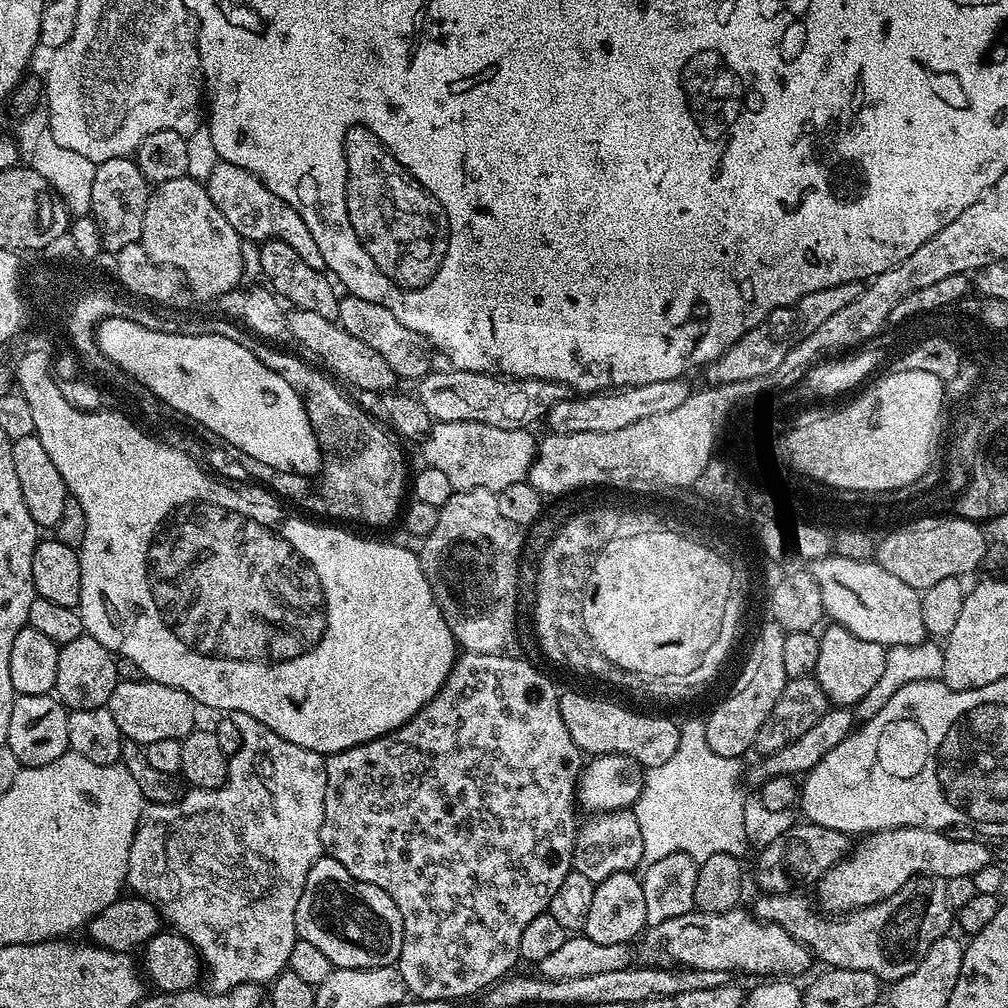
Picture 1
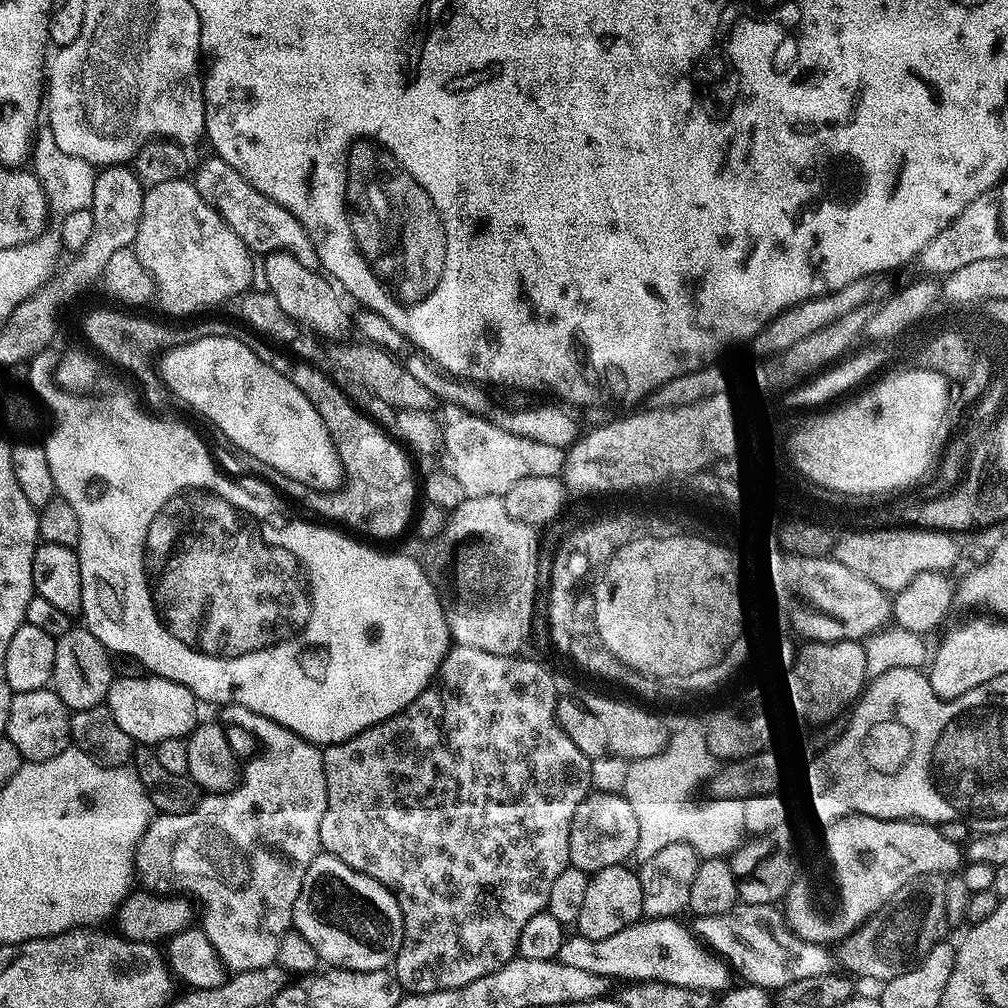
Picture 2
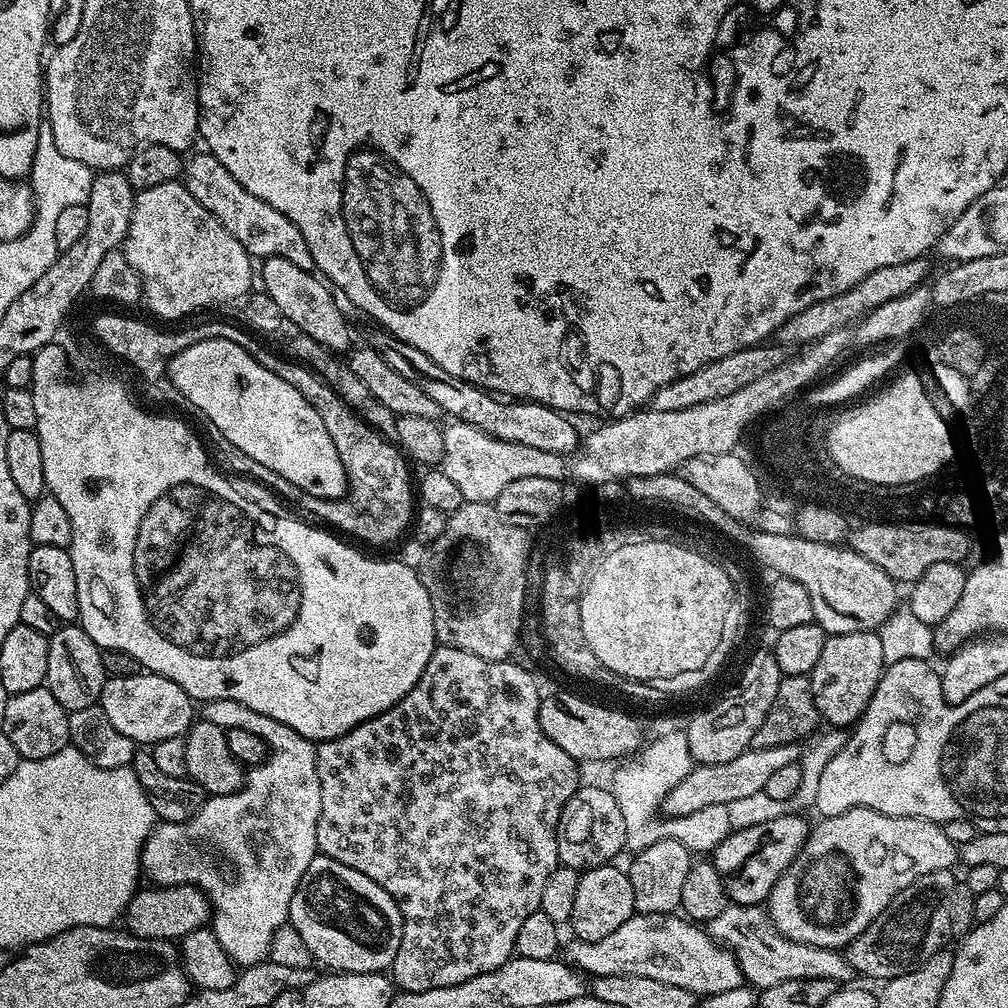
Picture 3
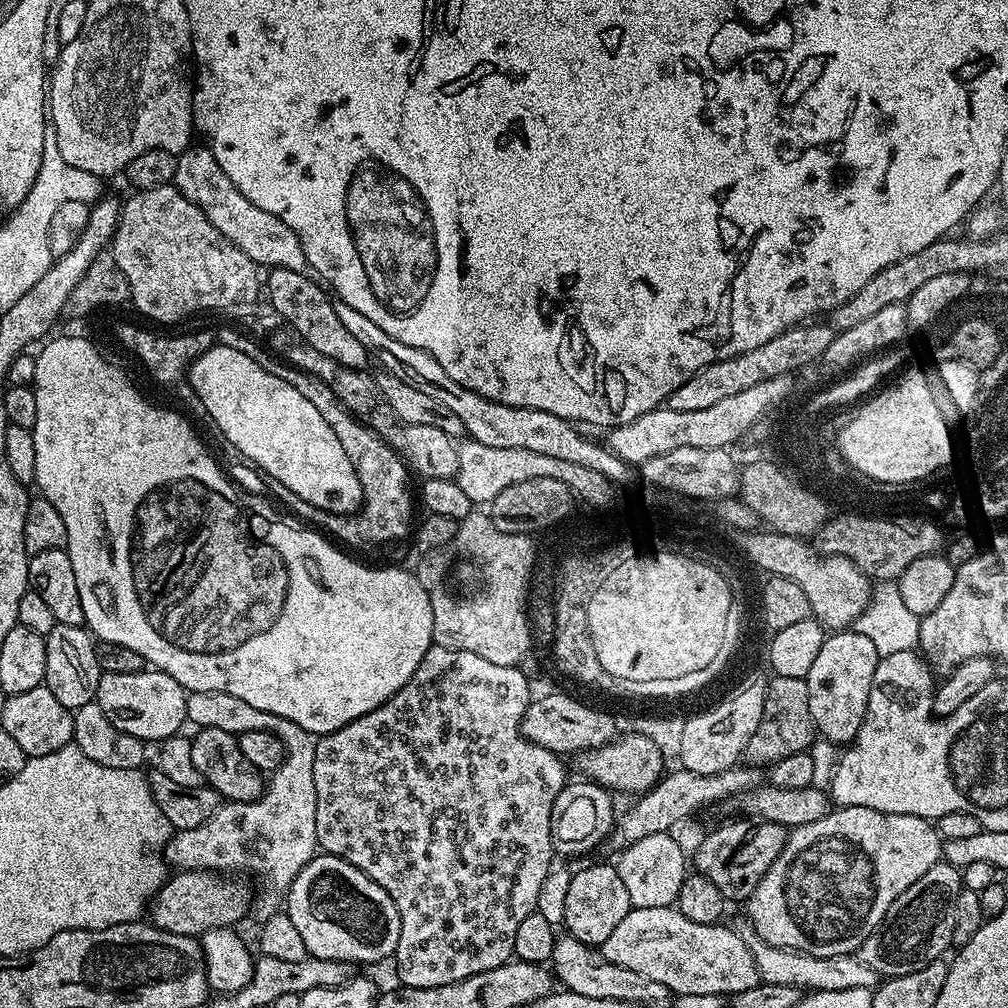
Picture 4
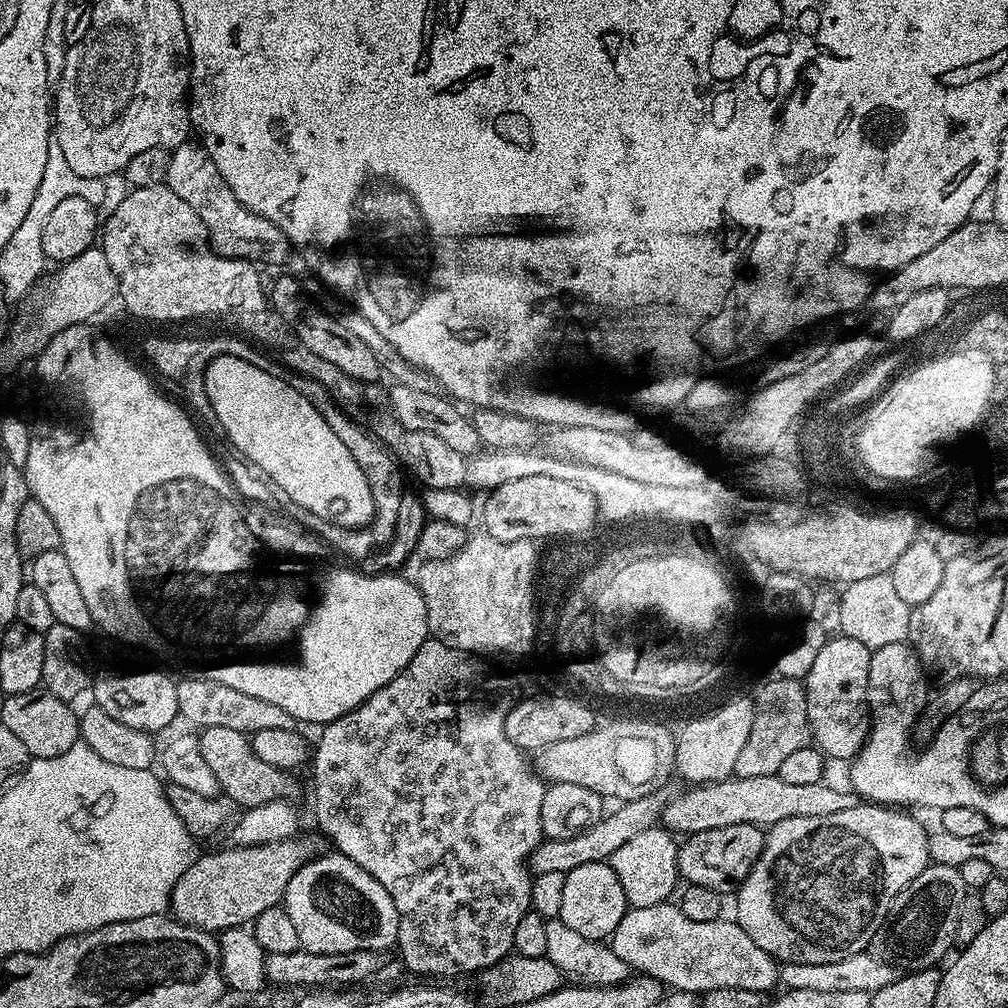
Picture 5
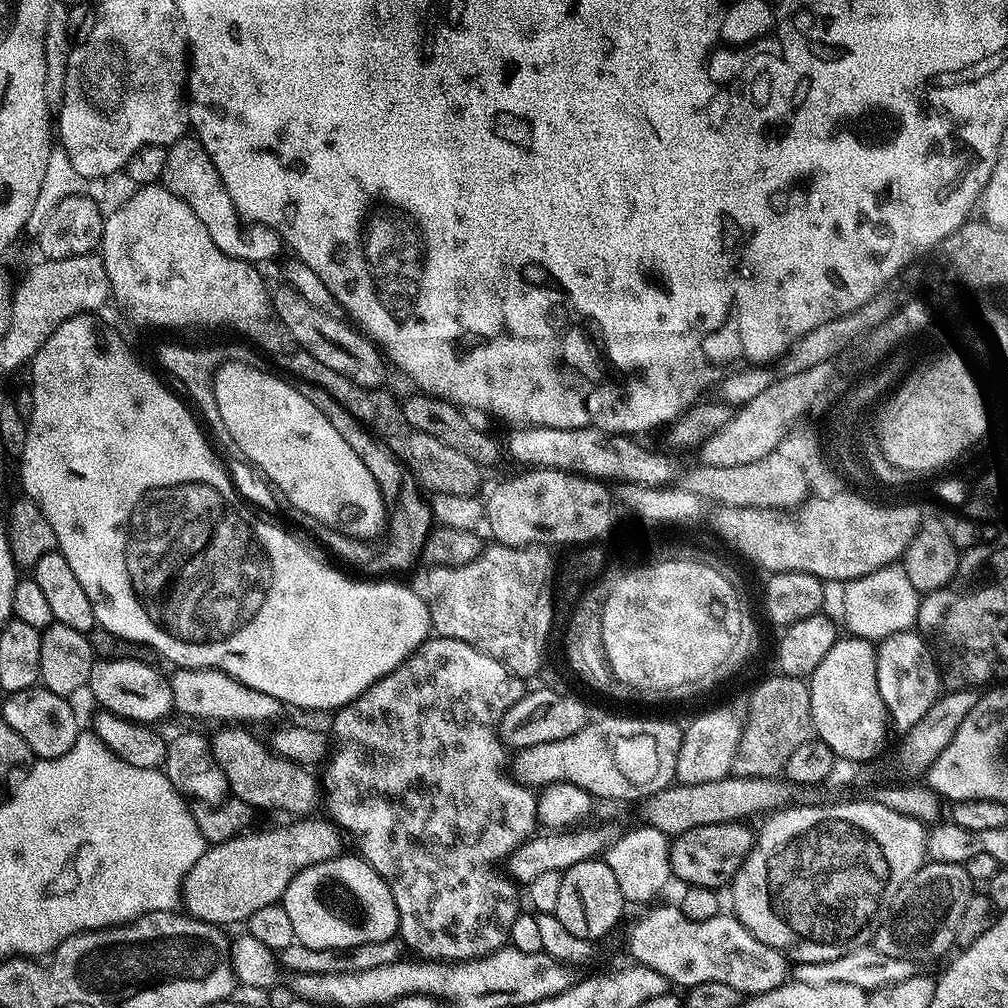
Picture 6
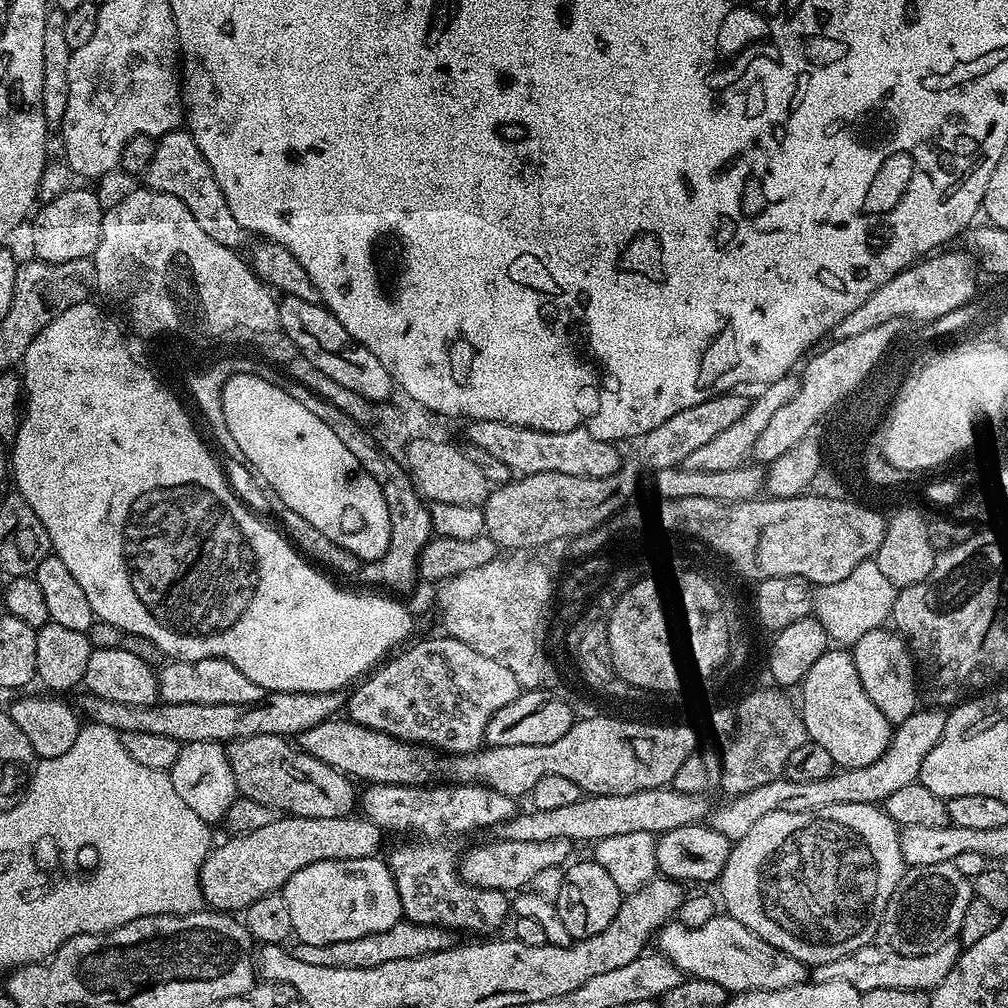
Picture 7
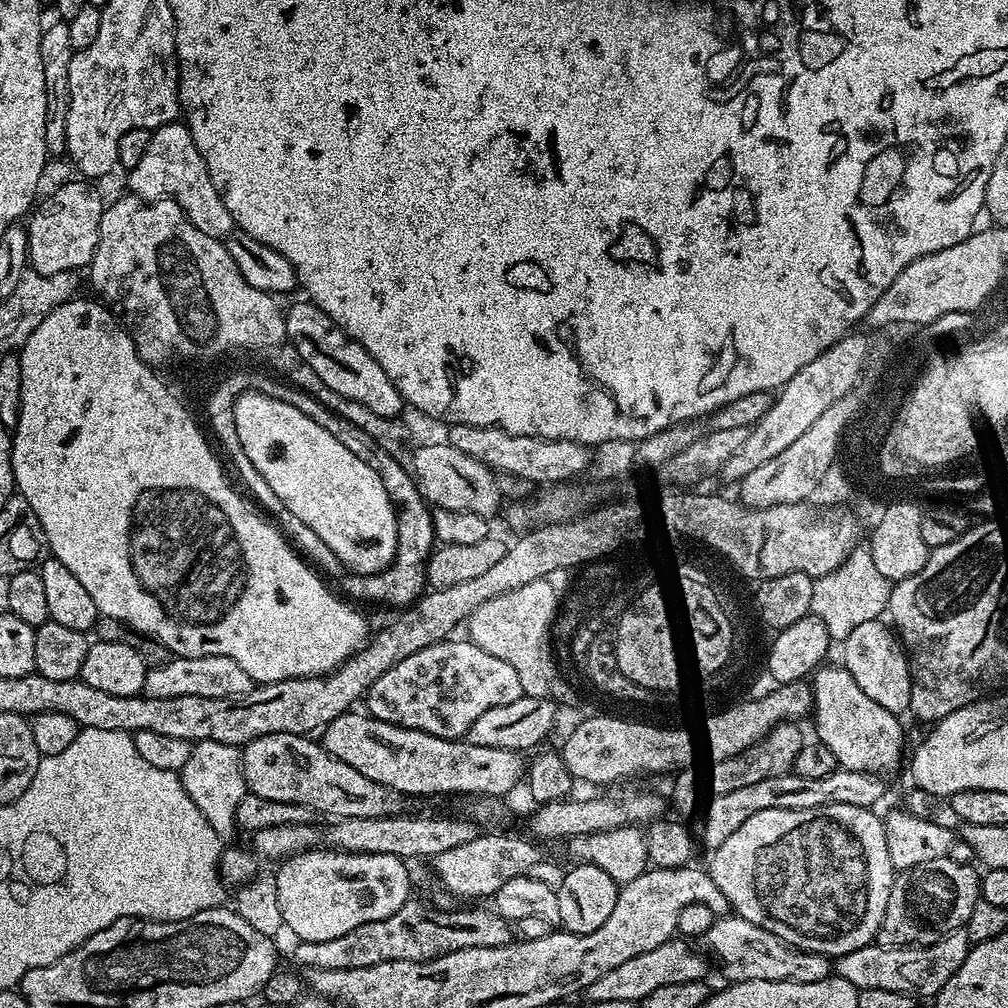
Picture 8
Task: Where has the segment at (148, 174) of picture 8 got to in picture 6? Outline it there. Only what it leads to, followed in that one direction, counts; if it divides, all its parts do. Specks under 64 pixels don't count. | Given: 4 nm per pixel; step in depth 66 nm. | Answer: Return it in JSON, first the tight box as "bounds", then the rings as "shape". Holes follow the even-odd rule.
{"bounds":[162,138,282,262],"shape":[[[195,138],[175,140],[165,154],[165,168],[162,177],[164,187],[170,190],[190,210],[194,210],[198,222],[206,226],[206,234],[214,241],[214,246],[222,250],[230,258],[247,260],[249,262],[261,262],[260,260],[272,260],[282,249],[280,235],[265,224],[245,226],[241,216],[236,213],[236,207],[230,202],[230,194],[226,194],[226,186],[222,186],[222,178],[210,162],[206,150]],[[241,224],[241,225],[240,225]],[[248,227],[248,228],[243,228]]]}

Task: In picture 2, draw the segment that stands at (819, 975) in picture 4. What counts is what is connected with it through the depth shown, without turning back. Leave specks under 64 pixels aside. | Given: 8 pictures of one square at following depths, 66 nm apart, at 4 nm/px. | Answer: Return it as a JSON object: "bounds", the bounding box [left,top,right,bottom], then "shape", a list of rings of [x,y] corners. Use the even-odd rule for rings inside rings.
{"bounds":[690,902,834,990],"shape":[[[738,902],[726,914],[697,916],[690,924],[695,939],[711,950],[746,984],[779,990],[805,978],[833,971],[834,956],[825,945],[799,936],[776,904]]]}

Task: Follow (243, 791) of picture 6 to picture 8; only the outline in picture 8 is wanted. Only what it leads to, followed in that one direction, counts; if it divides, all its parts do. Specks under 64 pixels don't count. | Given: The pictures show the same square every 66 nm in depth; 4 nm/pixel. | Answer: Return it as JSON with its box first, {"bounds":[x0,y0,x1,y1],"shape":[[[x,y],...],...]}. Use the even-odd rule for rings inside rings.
{"bounds":[240,734,405,818],"shape":[[[266,734],[243,745],[240,753],[244,781],[249,792],[272,802],[294,802],[310,806],[328,818],[378,818],[399,816],[405,811],[405,797],[400,793],[370,782],[366,774],[358,774],[354,766],[346,766],[324,749],[323,743],[298,734]]]}

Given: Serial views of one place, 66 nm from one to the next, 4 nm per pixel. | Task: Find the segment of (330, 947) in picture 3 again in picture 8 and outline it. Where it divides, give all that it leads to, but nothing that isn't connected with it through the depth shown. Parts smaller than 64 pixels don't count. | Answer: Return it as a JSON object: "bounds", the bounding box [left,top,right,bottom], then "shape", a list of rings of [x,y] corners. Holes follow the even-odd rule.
{"bounds":[275,850,412,942],"shape":[[[309,850],[300,852],[297,856],[287,857],[279,865],[278,870],[275,869],[276,885],[278,886],[278,906],[282,906],[282,918],[284,919],[284,927],[290,933],[296,935],[297,941],[305,940],[306,942],[327,942],[329,938],[339,938],[341,934],[350,934],[350,930],[355,930],[357,926],[363,926],[365,922],[378,922],[390,918],[390,914],[394,914],[394,910],[398,910],[403,904],[408,903],[412,888],[412,880],[408,877],[409,865],[403,859],[394,854],[366,854],[365,852],[337,852],[335,850]]]}

